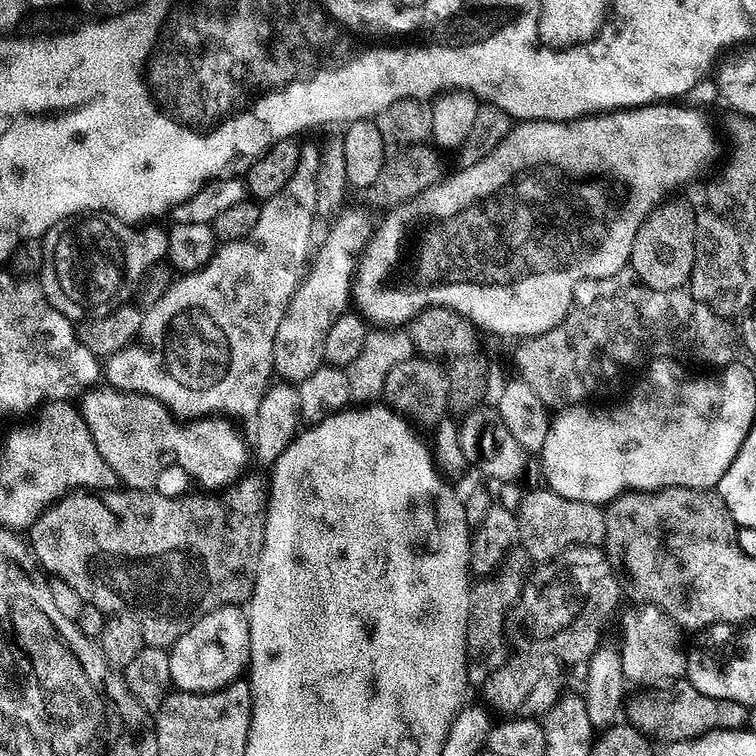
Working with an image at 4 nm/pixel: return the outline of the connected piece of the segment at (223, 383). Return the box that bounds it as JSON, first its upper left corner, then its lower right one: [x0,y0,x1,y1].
[102,144,320,418]

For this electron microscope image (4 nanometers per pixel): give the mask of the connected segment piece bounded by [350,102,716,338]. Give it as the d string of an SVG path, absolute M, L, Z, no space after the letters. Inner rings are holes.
M661 102L641 108L583 116L581 120L525 120L517 123L510 135L492 149L489 156L473 159L469 168L454 173L449 180L441 179L433 183L431 188L418 193L404 204L395 205L385 215L389 216L381 222L377 232L375 229L371 233L358 260L350 296L359 315L369 325L392 330L397 326L411 324L412 319L427 308L449 308L477 329L485 328L498 336L516 336L515 338L537 336L558 326L573 311L572 295L576 292L576 284L583 280L604 280L607 276L618 275L623 268L627 269L632 259L634 238L650 213L665 203L666 198L673 195L671 192L675 188L690 183L699 174L700 168L706 167L715 158L716 132L712 129L711 122L698 109L679 108L678 105L676 102Z

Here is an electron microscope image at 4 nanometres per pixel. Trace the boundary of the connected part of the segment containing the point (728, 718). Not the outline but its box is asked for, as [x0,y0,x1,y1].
[626,682,749,742]

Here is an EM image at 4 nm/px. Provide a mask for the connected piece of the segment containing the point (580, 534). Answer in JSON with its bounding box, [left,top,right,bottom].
[518,486,606,562]

